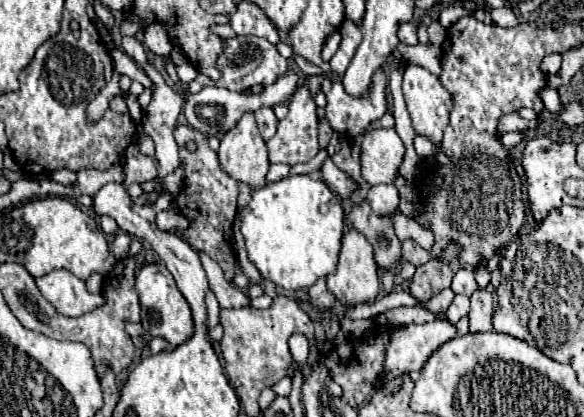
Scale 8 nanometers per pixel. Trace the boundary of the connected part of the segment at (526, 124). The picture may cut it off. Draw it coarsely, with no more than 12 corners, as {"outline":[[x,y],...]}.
{"outline":[[508,113],[498,121],[496,133],[536,129],[538,119],[526,121],[516,113]]}

